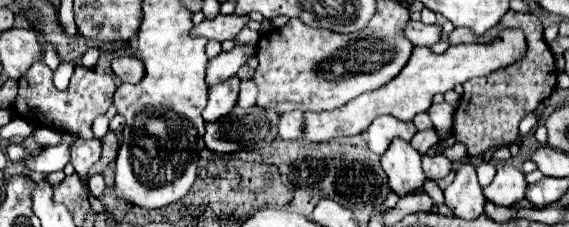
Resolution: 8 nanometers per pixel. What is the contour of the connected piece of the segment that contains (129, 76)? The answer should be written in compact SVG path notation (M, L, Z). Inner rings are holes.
M116 56L116 58L112 58L112 72L122 82L138 84L142 80L142 76L144 76L144 66L134 56Z

